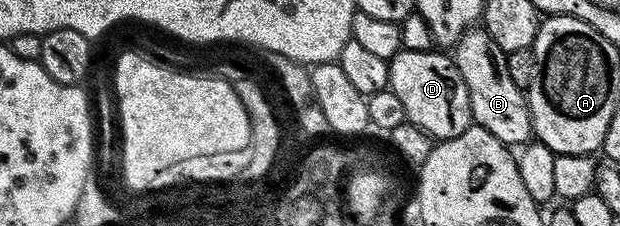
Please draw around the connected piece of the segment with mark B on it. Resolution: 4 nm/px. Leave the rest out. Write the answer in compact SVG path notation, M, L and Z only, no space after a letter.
M482 27L467 29L465 35L453 47L453 60L461 79L465 79L465 91L469 91L471 120L489 135L508 147L522 147L532 140L531 112L527 106L527 94L509 76L509 63L505 51L497 47Z

